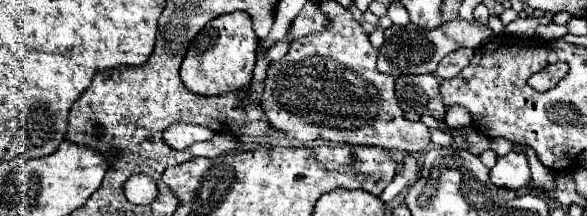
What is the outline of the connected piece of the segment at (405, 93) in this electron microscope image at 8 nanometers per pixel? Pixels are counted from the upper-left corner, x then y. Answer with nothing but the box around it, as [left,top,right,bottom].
[395,74,453,132]

